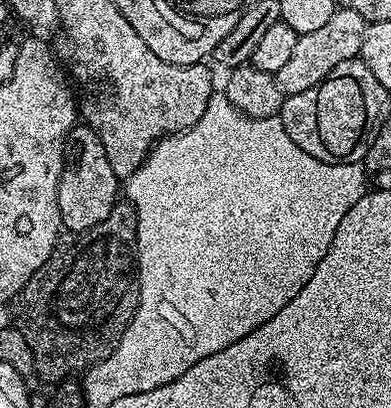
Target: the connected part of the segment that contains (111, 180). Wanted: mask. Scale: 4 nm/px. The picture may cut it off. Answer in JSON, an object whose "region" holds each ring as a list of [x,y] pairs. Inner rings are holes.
{"region":[[[77,123],[67,133],[63,146],[63,174],[59,180],[57,203],[61,211],[63,229],[68,234],[84,233],[89,227],[97,227],[101,219],[109,219],[109,211],[117,204],[117,196],[121,193],[120,178],[115,176],[113,167],[109,167],[109,159],[105,159],[105,147],[101,147],[101,139],[86,123]]]}

